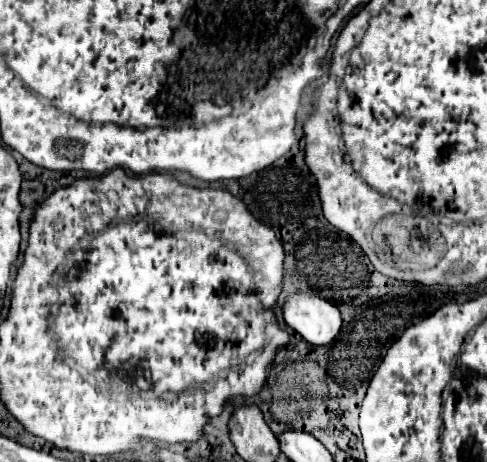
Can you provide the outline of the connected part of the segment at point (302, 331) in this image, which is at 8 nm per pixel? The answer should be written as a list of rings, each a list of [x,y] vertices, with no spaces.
[[[306,292],[288,294],[282,304],[282,318],[306,342],[316,346],[330,344],[342,326],[340,310],[332,302]]]

